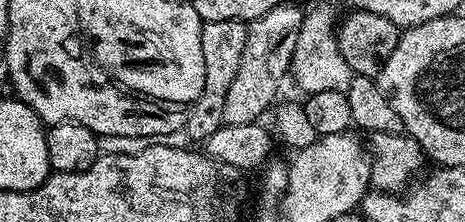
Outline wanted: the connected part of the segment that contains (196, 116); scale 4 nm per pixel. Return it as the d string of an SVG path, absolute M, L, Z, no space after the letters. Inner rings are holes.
M206 21L202 24L202 60L206 62L206 83L202 95L188 110L186 132L189 142L203 143L224 124L222 107L226 104L226 91L238 75L238 63L242 63L242 51L246 48L248 25L243 21Z

